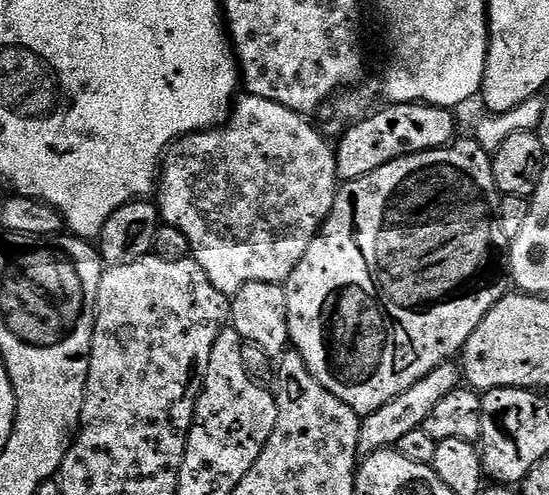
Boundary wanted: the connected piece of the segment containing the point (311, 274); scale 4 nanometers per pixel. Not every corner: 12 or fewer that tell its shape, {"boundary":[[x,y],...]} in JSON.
{"boundary":[[475,138],[339,185],[288,339],[363,418],[505,296]]}

